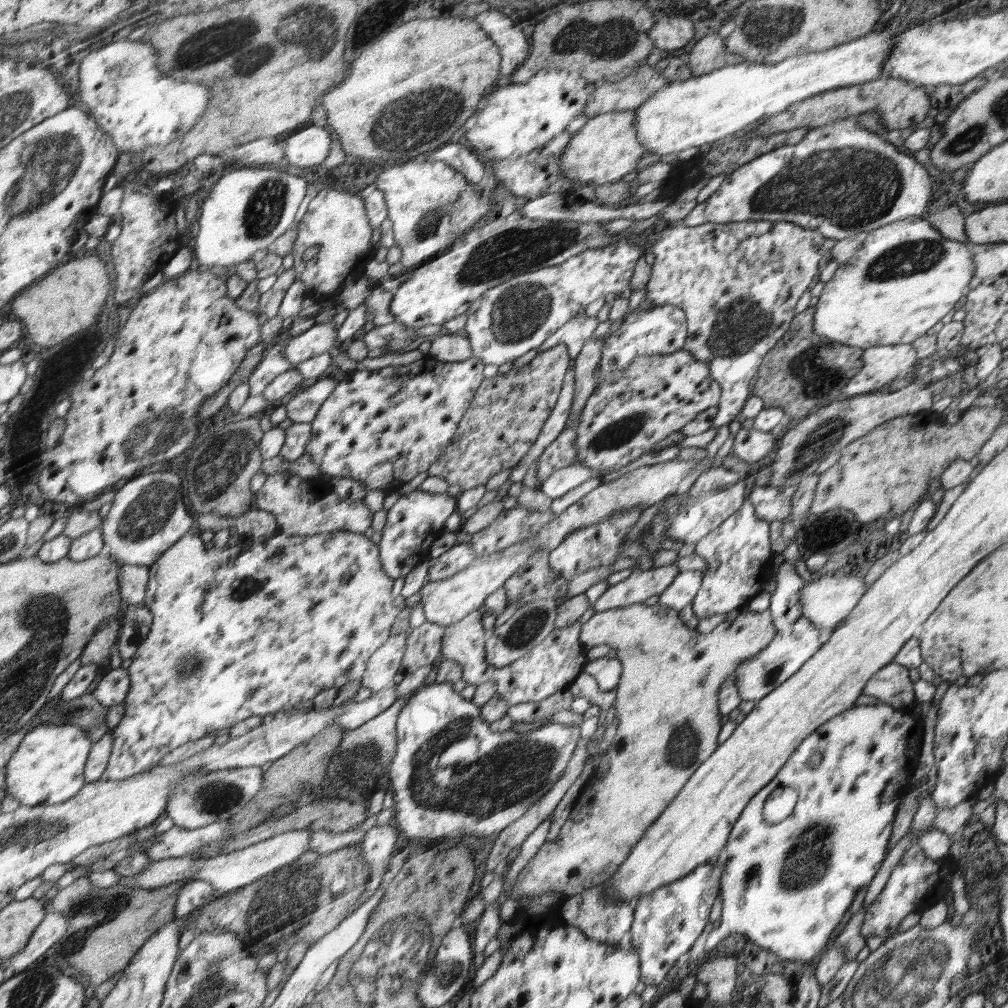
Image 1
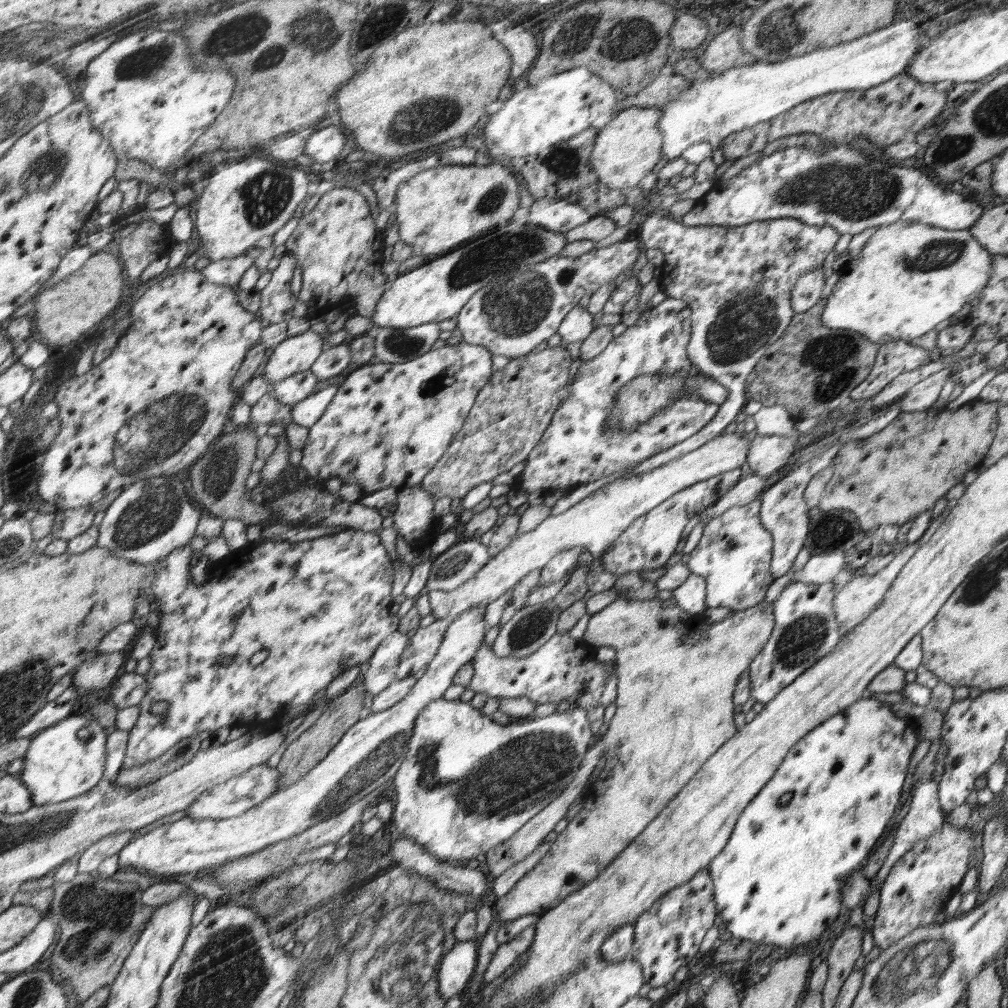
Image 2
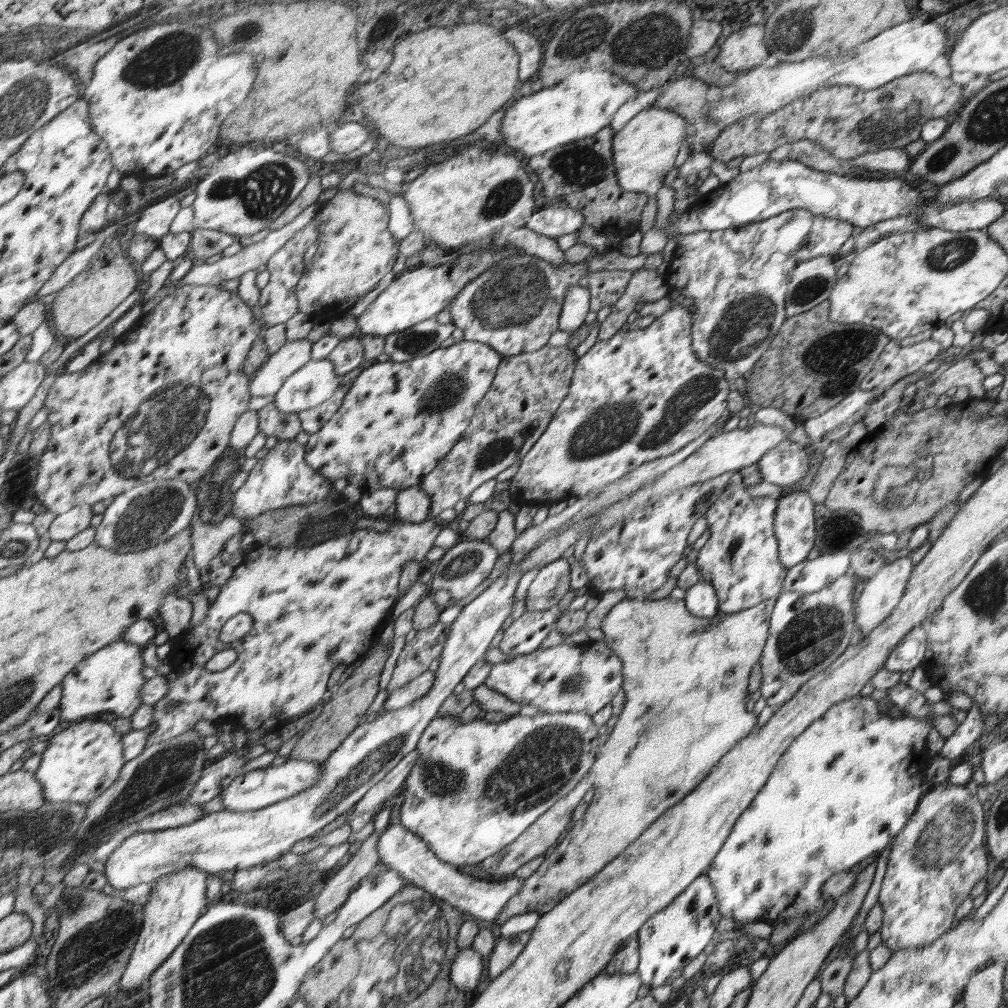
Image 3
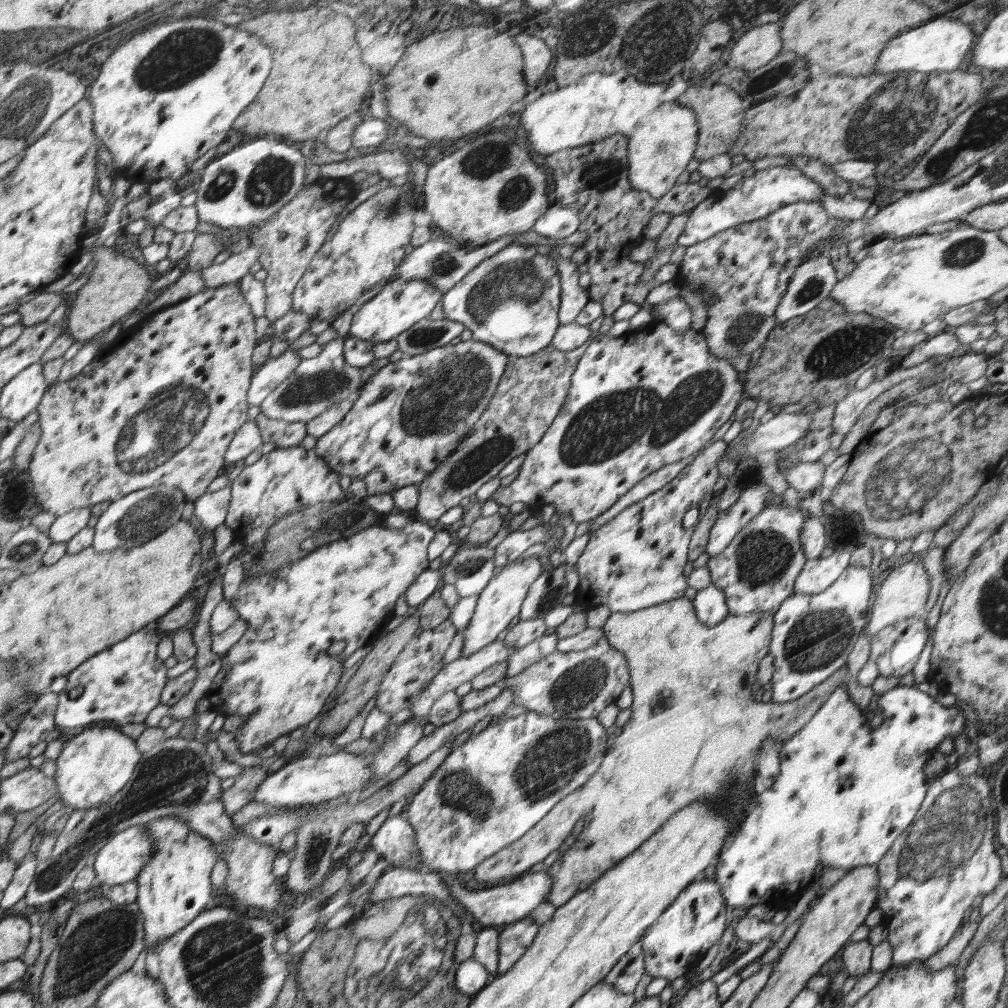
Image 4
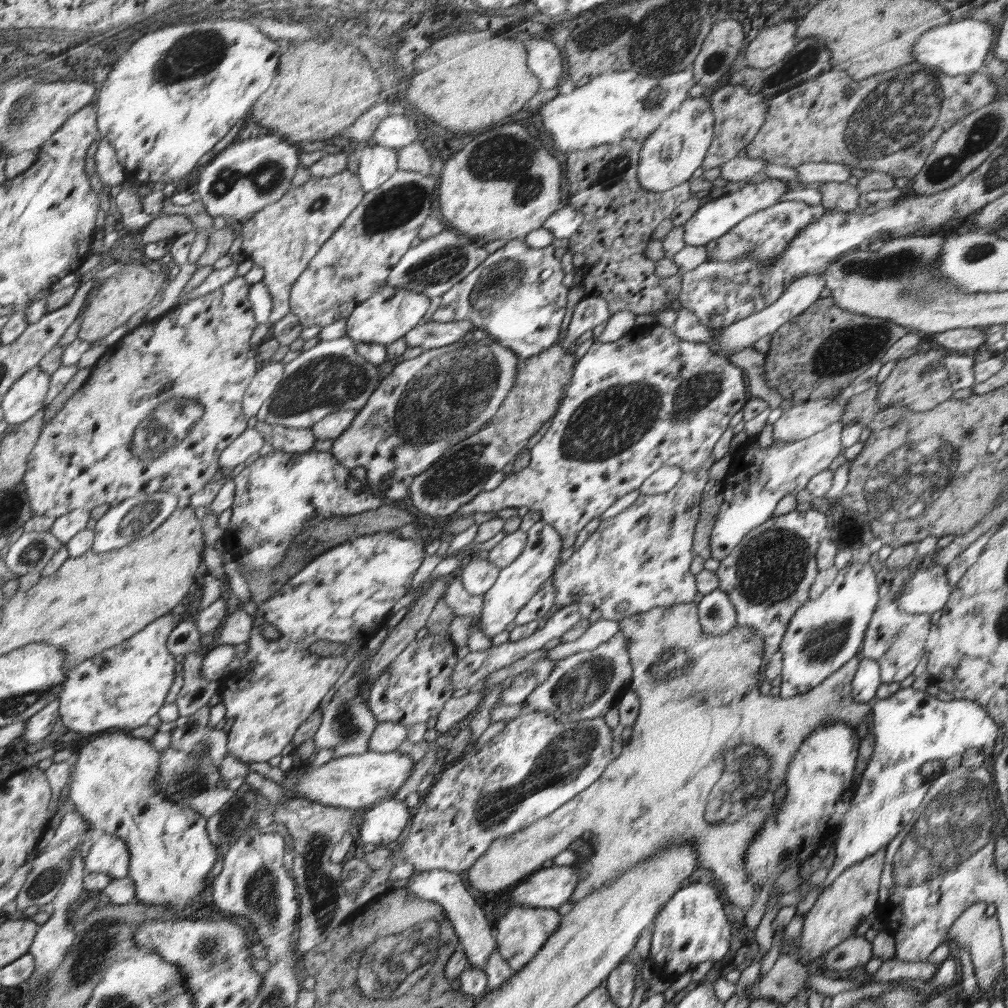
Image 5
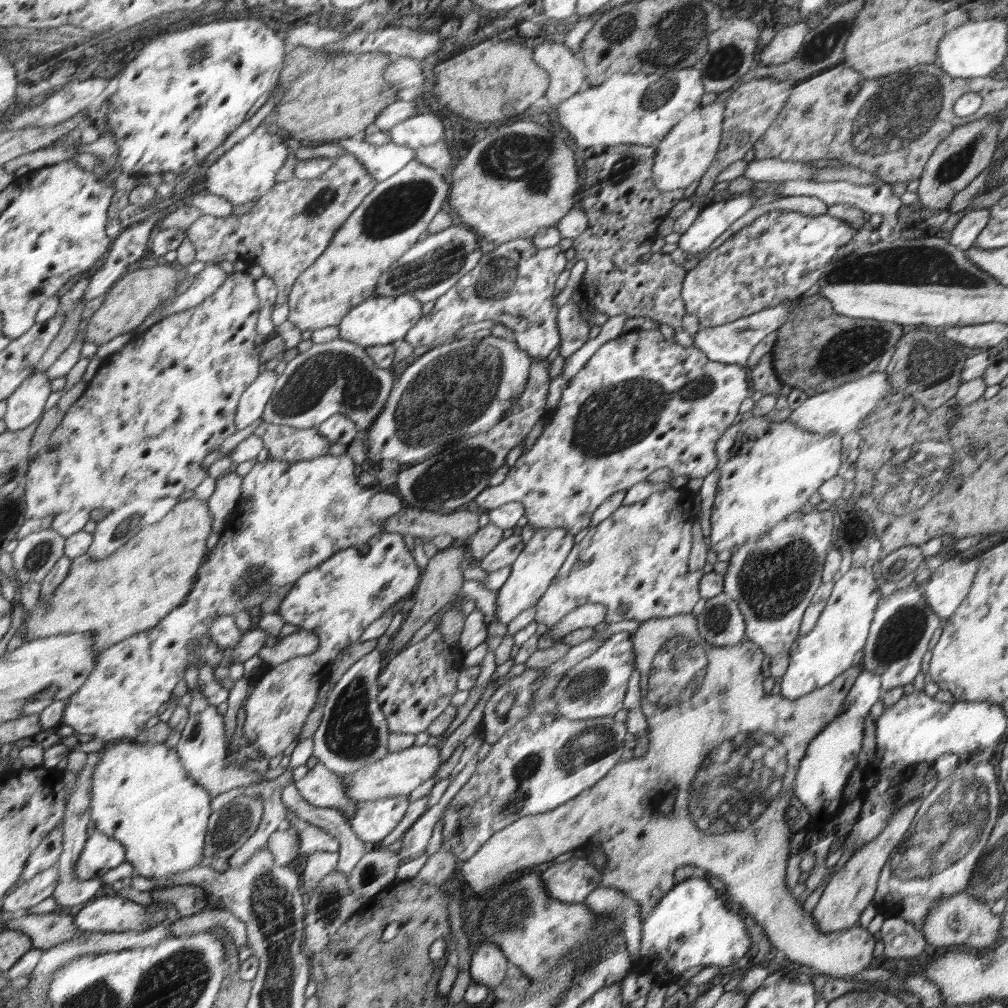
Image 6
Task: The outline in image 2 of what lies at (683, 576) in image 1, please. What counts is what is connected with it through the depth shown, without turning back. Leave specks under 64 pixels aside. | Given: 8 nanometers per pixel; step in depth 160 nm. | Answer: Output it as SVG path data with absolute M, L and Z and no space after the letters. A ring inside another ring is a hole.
M690 573L688 578L672 591L674 600L677 600L677 604L686 612L704 614L708 608L705 603L707 584L702 576Z

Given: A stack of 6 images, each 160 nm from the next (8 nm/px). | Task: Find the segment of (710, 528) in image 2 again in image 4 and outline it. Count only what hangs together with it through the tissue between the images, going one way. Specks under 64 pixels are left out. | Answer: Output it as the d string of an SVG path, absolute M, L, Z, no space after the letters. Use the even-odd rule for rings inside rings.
M779 499L774 504L769 504L752 522L740 530L733 542L720 555L709 558L706 567L711 574L711 584L725 591L730 615L748 615L753 612L774 614L787 598L794 595L794 579L807 561L800 537L806 519L808 518L800 507L790 508L789 501Z

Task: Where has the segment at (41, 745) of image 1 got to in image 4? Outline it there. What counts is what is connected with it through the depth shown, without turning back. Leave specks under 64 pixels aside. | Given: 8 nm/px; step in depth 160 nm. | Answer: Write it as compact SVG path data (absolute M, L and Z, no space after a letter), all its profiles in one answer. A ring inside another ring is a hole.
M110 727L87 729L66 742L64 750L57 758L58 796L66 805L77 809L101 807L108 803L130 784L144 759L136 738Z

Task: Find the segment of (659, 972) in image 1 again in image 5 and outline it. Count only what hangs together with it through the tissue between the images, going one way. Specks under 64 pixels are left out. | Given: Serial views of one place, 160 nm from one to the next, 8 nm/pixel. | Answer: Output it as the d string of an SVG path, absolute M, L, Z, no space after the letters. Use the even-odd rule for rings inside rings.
M707 880L681 887L672 899L661 908L654 920L648 958L662 966L666 974L680 976L694 972L701 962L716 963L730 950L731 926L722 910L715 886Z

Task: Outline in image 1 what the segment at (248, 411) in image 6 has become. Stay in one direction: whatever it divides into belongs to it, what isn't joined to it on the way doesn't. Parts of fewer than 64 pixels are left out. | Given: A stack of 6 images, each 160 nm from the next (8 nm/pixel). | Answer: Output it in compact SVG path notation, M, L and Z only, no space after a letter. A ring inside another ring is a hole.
M333 321L325 324L315 323L312 328L288 341L283 350L283 357L286 357L291 365L296 366L317 354L330 352L337 340L337 334Z

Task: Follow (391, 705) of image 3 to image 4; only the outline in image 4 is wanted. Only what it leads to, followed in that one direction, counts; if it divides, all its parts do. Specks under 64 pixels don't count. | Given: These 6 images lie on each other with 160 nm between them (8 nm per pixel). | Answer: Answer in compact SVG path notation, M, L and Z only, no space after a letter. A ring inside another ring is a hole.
M496 640L489 647L482 648L470 656L461 656L455 662L446 665L440 671L433 683L425 689L425 694L412 707L413 715L427 716L434 702L446 694L454 691L461 684L471 682L482 670L498 662L506 661L506 658L518 649L510 649L504 645L504 641Z

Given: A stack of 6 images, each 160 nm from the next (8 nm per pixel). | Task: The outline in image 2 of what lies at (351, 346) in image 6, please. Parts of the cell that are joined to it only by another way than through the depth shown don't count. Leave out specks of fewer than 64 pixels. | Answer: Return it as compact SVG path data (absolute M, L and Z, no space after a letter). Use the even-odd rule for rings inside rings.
M308 369L292 374L278 384L273 384L270 393L282 404L294 406L304 398L308 398L310 394L314 394L314 388L319 380L320 377Z

